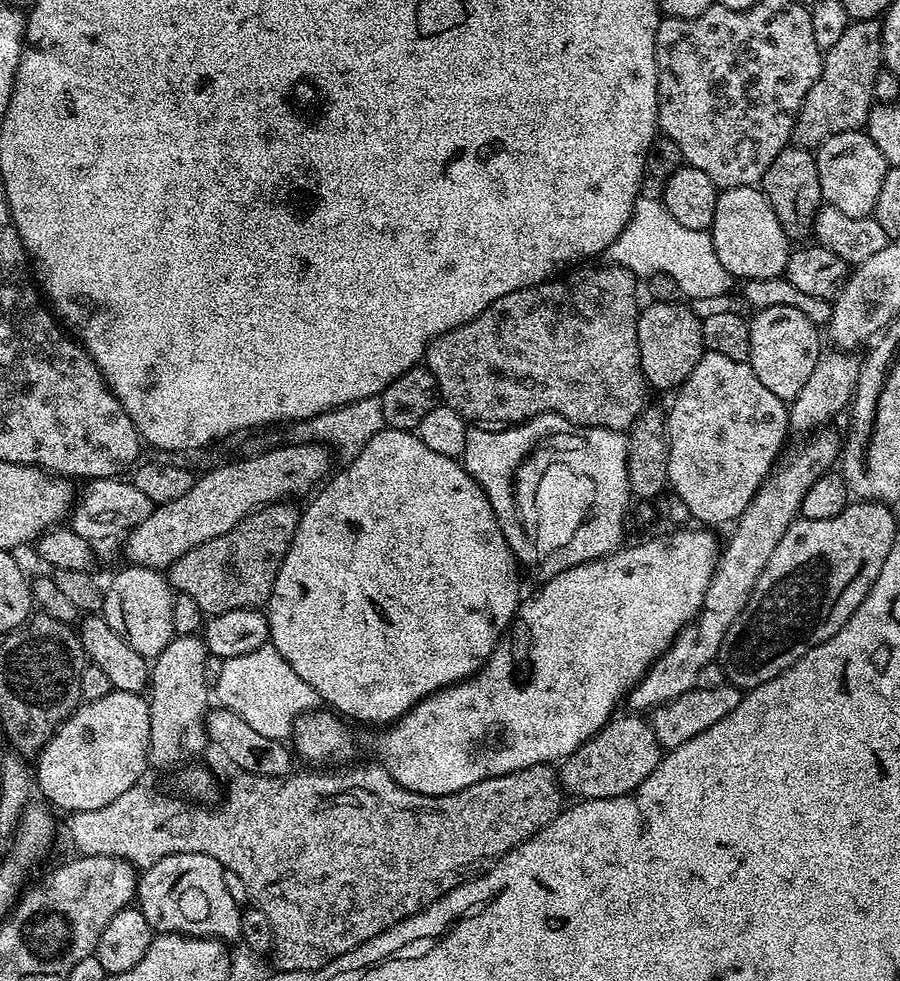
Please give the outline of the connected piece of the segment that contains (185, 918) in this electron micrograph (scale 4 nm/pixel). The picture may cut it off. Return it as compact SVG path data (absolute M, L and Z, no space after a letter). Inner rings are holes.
M176 852L139 873L134 900L146 922L150 922L153 933L179 932L181 936L236 942L241 939L242 908L226 888L224 872L222 865L206 854Z

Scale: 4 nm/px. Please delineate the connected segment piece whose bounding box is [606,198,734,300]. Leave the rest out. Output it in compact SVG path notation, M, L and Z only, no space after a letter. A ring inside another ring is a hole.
M637 199L628 225L607 250L607 259L612 259L609 261L613 265L629 268L637 278L665 272L686 295L696 300L712 300L734 284L726 266L718 262L711 231L690 230L681 226L659 199L644 199Z

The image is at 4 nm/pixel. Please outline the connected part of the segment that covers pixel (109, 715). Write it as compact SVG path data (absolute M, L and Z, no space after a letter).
M112 692L106 694L105 697L98 698L97 701L87 701L81 703L76 711L61 722L56 733L44 743L44 748L35 757L34 760L34 784L40 792L53 804L56 808L61 808L64 814L73 812L81 812L82 810L98 810L101 806L107 806L108 803L114 802L114 798L119 798L122 794L126 794L126 790L130 790L130 786L141 783L145 779L144 771L149 771L148 763L148 747L150 746L150 710L148 709L147 699L139 692Z

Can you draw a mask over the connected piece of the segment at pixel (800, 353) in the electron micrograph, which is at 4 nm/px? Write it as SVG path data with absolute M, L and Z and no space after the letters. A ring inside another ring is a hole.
M770 306L759 309L751 317L750 354L747 363L752 365L754 374L778 398L791 402L808 381L817 365L822 347L820 347L821 329L801 310L792 306Z

